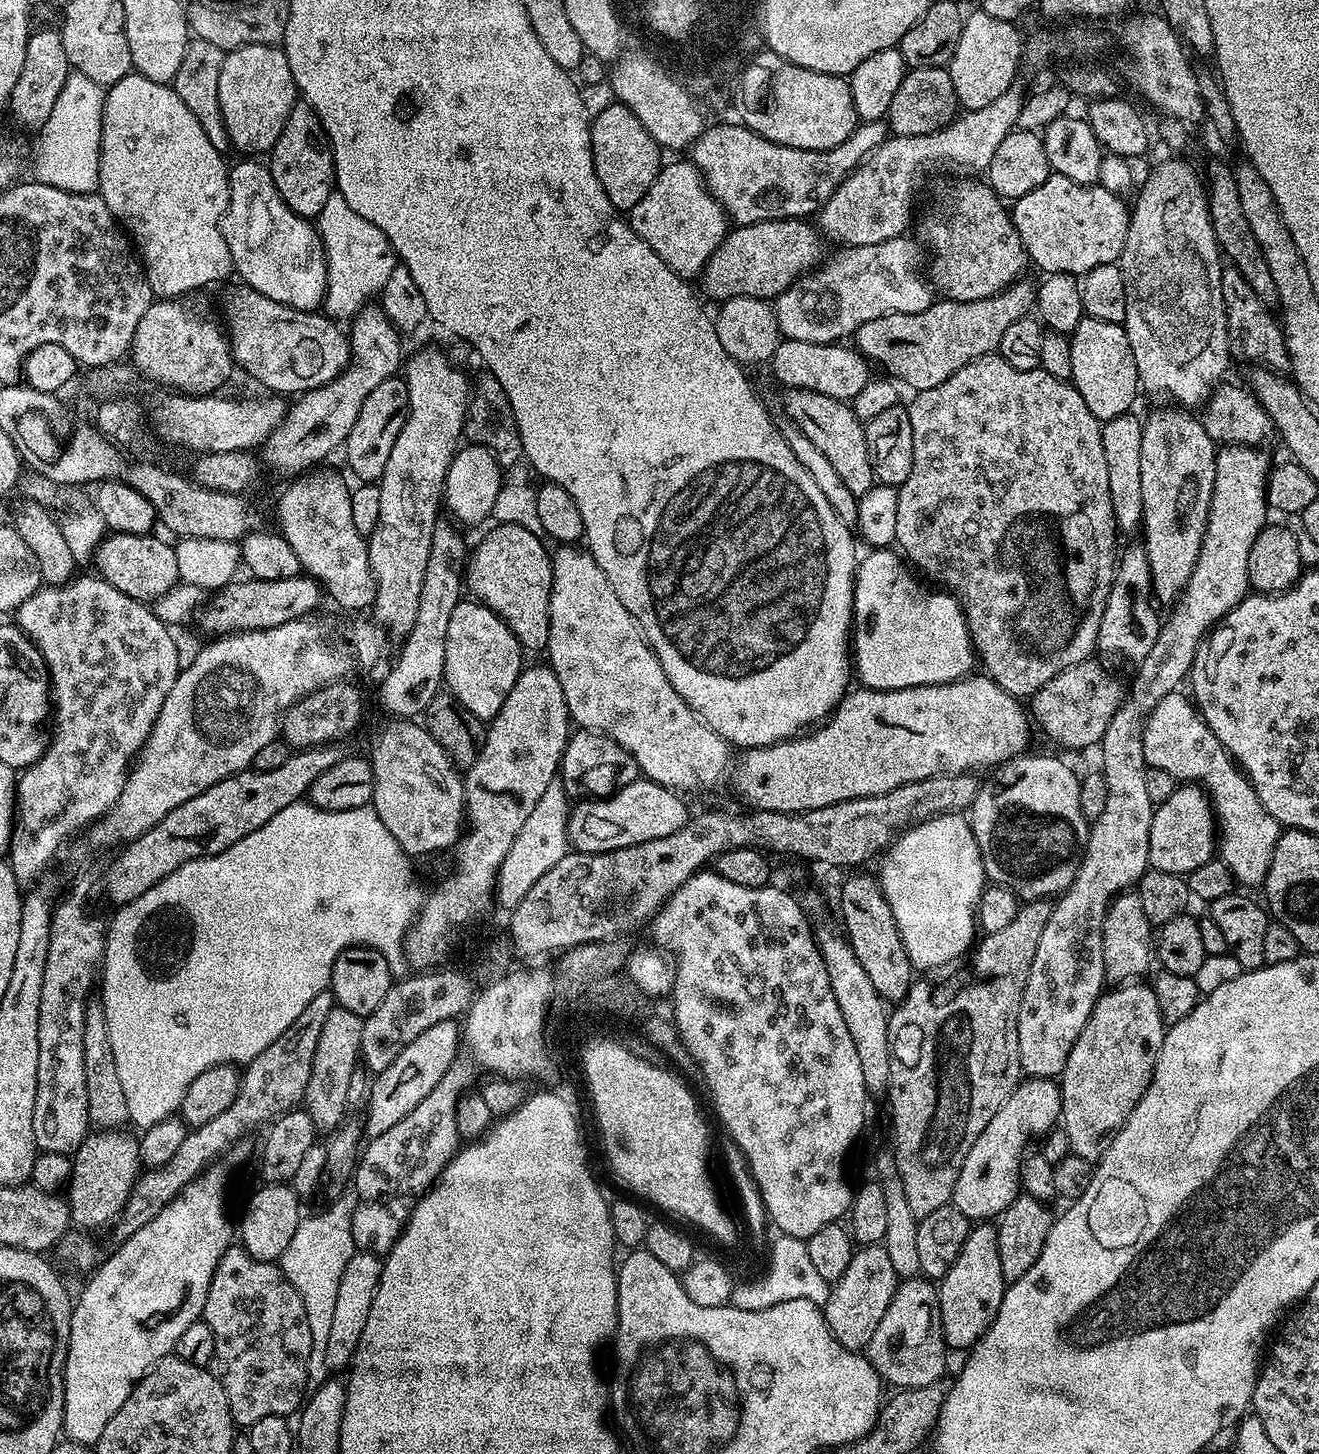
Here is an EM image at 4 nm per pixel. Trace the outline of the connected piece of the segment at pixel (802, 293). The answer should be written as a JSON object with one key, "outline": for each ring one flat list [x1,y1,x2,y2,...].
{"outline":[[903,235,874,246,841,247,841,252,829,255,811,272,795,280,774,300,781,337,835,344,843,341,843,336,851,337,858,326,874,318,886,314,918,314,929,308,934,303,934,292,926,283,925,273,924,276,920,273,921,245,908,239]]}

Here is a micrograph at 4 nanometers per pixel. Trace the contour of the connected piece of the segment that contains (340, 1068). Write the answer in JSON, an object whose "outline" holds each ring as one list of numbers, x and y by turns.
{"outline":[[336,1006,322,1026,318,1050,314,1050,310,1082,306,1086,306,1094,302,1101,303,1111,310,1114,314,1126,321,1133,335,1132,346,1120,344,1111,348,1108,348,1095,352,1092,352,1075,356,1072,356,1064,358,1068,361,1063,360,1043,363,1025,364,1021,358,1014,350,1014,350,1010]]}

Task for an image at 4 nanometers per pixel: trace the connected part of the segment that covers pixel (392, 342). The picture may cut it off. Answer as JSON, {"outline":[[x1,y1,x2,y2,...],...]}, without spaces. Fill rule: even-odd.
{"outline":[[369,306,364,308,354,317,351,317,352,332,350,328,350,343,352,345,352,358,344,368,342,374,338,374,338,378,334,378,326,386,315,388,309,392,303,393,299,397,300,400,296,405,287,409,284,420,276,432,270,436,268,441,264,443,262,449,262,464,265,469,268,468,272,472,284,474,286,472,299,473,303,464,312,464,308,466,316,466,319,460,324,460,332,451,339,449,345,438,350,434,350,430,354,430,354,422,358,422,358,414,362,414,362,406,366,403,366,397,372,393,382,382,386,382,386,378,397,375,402,368,402,356,400,360,400,340,401,333,396,331,396,327,390,322,390,318,386,318,386,314,379,306],[287,444,293,444,294,447,300,448,305,444,309,448,309,452,300,452,293,460,288,460,288,456,283,450]]}

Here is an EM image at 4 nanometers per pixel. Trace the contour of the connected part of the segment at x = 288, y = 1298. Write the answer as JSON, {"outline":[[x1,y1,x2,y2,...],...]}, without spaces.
{"outline":[[229,1246,222,1254,206,1294,203,1317,214,1330,214,1358,210,1371,226,1390,226,1402,237,1425,247,1426,258,1418,299,1413,306,1399,306,1362,310,1355,310,1322,298,1290,287,1280,279,1263,255,1260,245,1248]]}

